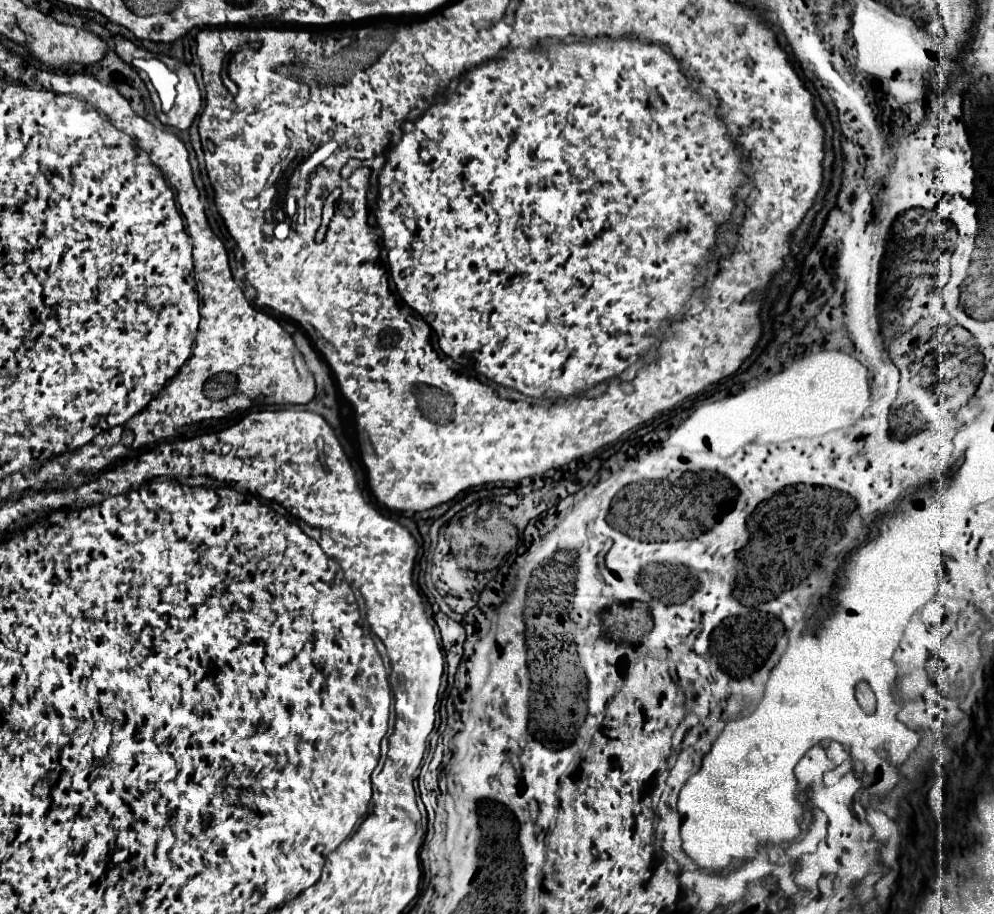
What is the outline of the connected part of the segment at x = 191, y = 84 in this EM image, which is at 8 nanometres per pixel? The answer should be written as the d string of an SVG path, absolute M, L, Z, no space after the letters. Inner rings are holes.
M180 65L180 83L176 85L176 101L174 101L174 107L164 113L162 111L162 105L160 101L154 101L154 109L156 109L156 117L160 119L162 125L170 125L174 129L180 129L180 131L186 131L198 109L200 109L200 91L198 91L198 85L196 85L196 79L194 79L194 73L188 69L188 65Z

